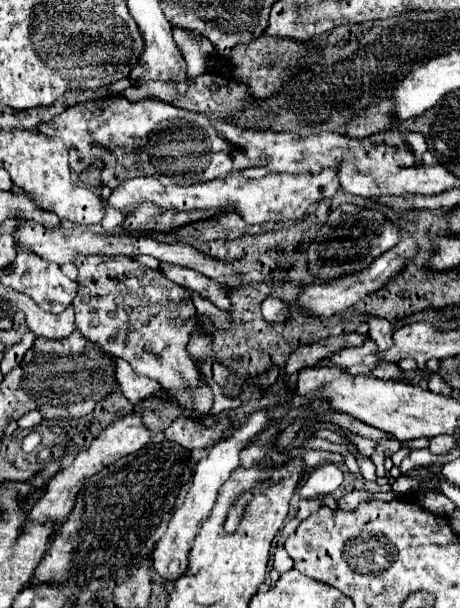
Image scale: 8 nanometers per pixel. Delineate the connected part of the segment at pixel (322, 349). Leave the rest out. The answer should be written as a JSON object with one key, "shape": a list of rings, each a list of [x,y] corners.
{"shape":[[[348,334],[348,336],[330,336],[324,338],[320,342],[308,344],[308,346],[300,346],[296,348],[290,358],[286,360],[286,368],[284,368],[284,376],[292,376],[296,372],[300,372],[306,366],[316,366],[322,358],[326,358],[328,354],[346,348],[346,346],[360,346],[364,340],[362,334]]]}

